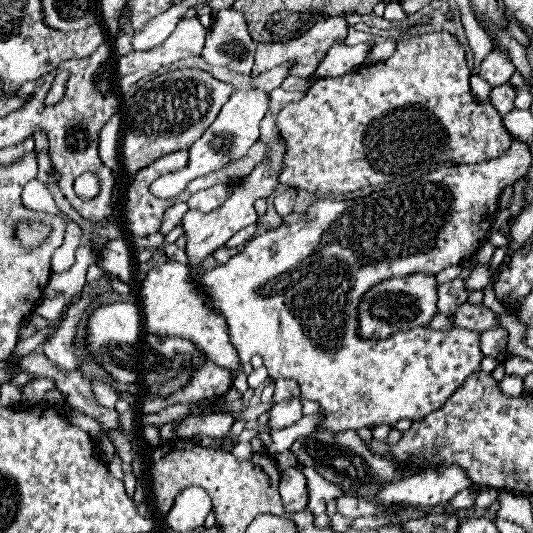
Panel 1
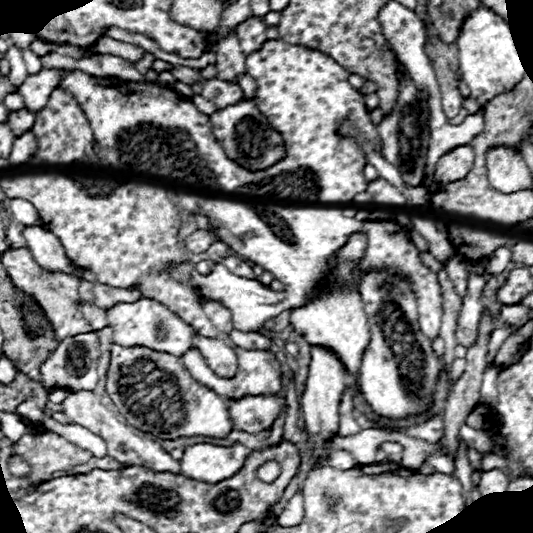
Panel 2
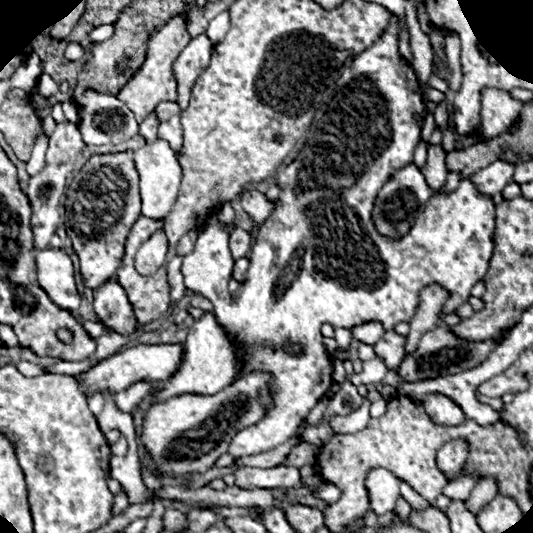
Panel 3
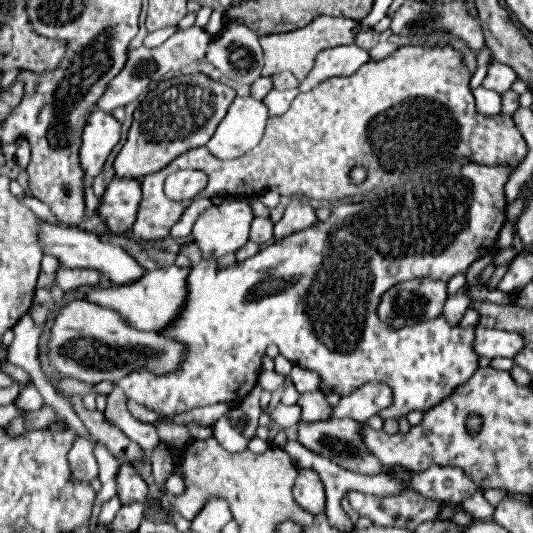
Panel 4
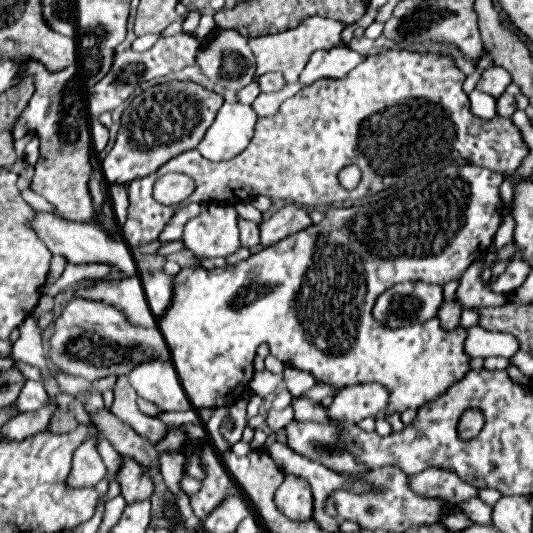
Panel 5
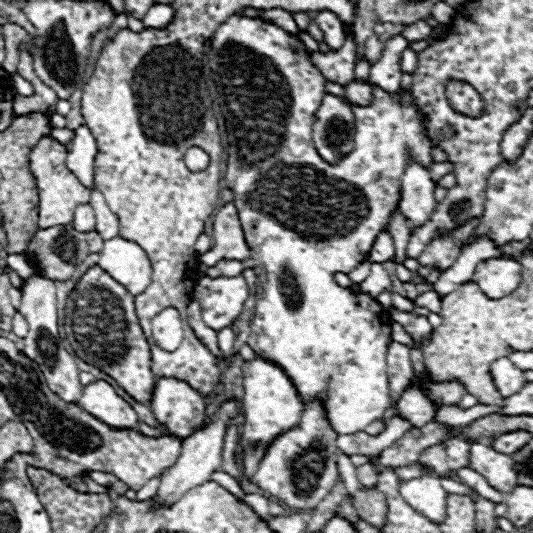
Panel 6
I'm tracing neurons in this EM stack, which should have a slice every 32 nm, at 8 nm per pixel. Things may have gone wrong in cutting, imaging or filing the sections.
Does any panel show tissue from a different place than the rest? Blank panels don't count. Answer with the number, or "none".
none

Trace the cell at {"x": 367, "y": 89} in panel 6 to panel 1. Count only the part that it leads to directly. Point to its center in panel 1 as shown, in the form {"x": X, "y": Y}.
{"x": 451, "y": 296}

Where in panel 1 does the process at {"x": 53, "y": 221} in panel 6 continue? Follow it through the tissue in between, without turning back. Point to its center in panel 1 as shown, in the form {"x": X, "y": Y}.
{"x": 304, "y": 53}

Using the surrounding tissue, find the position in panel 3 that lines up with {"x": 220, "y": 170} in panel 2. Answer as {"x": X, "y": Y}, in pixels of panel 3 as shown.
{"x": 362, "y": 188}

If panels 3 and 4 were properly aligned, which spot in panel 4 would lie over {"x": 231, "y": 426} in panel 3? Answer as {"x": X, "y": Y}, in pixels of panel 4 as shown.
{"x": 137, "y": 366}

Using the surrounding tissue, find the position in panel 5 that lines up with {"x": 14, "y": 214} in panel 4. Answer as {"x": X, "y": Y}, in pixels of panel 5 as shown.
{"x": 20, "y": 212}

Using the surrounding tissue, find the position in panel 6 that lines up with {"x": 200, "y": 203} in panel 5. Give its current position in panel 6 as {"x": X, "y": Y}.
{"x": 188, "y": 306}

